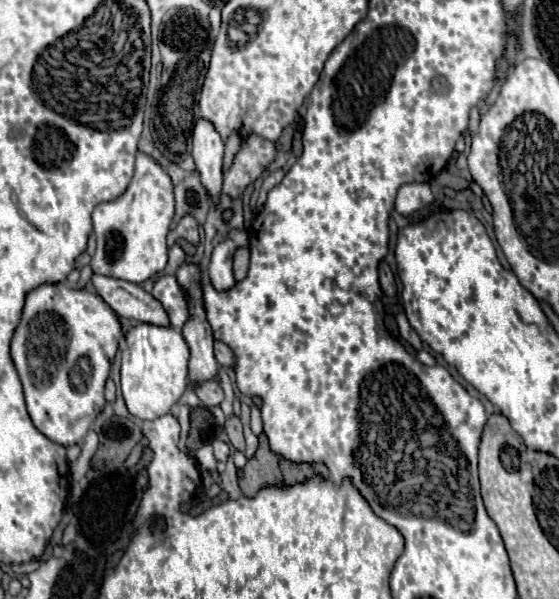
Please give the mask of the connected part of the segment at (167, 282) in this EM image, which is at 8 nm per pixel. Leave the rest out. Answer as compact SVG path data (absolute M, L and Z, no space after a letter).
M160 276L152 288L152 296L160 300L162 306L166 308L172 328L180 330L182 324L188 320L188 312L186 312L186 298L182 296L182 290L178 288L174 276Z

